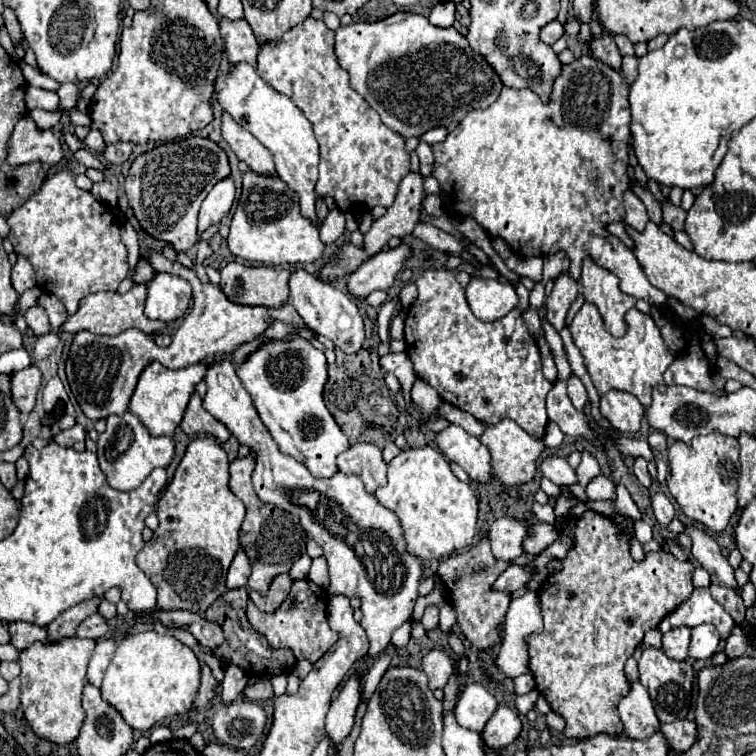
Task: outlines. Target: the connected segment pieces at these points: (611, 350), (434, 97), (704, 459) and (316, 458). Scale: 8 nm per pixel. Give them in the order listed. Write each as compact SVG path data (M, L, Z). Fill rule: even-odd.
M584 302L584 306L578 310L570 324L570 332L574 338L574 344L580 348L584 356L586 370L598 390L598 394L606 394L608 390L624 390L634 394L646 408L650 406L650 392L652 388L664 390L662 374L672 364L674 354L666 348L658 326L648 314L642 314L640 310L632 308L626 314L628 330L622 338L614 338L610 332L606 332L600 312L594 304Z
M396 12L380 22L356 22L336 30L336 56L340 66L350 72L352 88L368 100L380 114L382 122L404 138L420 138L424 132L460 122L470 110L488 108L496 102L502 90L502 80L484 56L472 52L466 36L456 28L438 28L426 16L412 12Z
M712 432L708 436L696 436L690 446L678 440L668 450L670 494L690 520L702 522L706 528L714 532L722 532L738 508L736 504L736 488L740 478L738 452L740 452L738 440L722 436L720 432Z
M300 336L288 342L266 340L236 366L236 374L280 452L302 462L312 476L330 478L338 470L336 456L350 444L324 404L324 384L328 382L324 352Z

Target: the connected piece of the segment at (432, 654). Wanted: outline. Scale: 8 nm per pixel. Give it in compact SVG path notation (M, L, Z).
M430 650L424 658L422 658L422 670L428 674L430 680L430 688L444 688L448 678L452 676L454 668L452 668L452 660L444 650Z

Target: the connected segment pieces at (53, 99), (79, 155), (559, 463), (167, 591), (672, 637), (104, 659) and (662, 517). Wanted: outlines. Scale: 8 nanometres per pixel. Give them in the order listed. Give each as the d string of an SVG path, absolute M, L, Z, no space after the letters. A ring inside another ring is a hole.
M26 88L26 108L34 110L34 108L42 108L42 110L50 110L50 112L58 112L62 110L60 106L60 98L56 92L48 92L42 88Z
M88 148L76 150L76 152L74 152L74 158L76 158L80 164L84 164L86 168L98 168L98 170L104 170L104 166L100 164L100 160L98 160L92 152L88 152Z
M548 456L548 458L544 458L542 464L540 464L540 472L548 480L552 480L554 484L558 484L558 486L562 486L562 484L572 486L576 482L574 468L564 458L560 458L560 456Z
M204 436L188 444L184 458L174 472L172 482L160 494L158 508L156 508L160 526L136 556L136 564L156 586L160 610L190 610L196 614L204 614L206 608L226 592L226 574L234 554L240 548L238 530L246 514L244 504L240 504L240 500L232 496L228 488L228 478L230 476L228 476L226 452L214 438Z
M676 628L662 636L662 650L672 660L686 660L690 644L690 628Z
M98 640L96 644L96 650L94 650L94 656L88 664L88 682L92 686L100 686L102 682L102 676L104 676L104 670L108 668L108 664L112 662L112 656L116 652L116 642L114 640Z
M658 492L652 496L652 510L654 510L654 516L656 520L662 524L662 526L668 526L668 522L676 516L676 510L672 506L672 502L668 500L666 494Z

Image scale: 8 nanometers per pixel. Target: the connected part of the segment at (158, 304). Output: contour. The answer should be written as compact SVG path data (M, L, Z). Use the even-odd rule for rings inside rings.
M158 274L148 286L144 314L152 320L172 322L186 314L190 300L192 288L188 280L172 274Z

